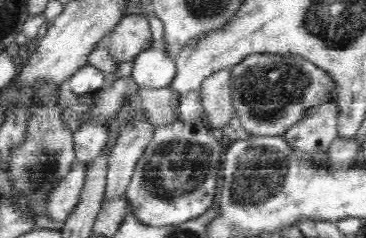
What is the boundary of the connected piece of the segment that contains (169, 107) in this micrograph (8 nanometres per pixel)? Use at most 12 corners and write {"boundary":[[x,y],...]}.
{"boundary":[[169,87],[141,88],[136,106],[151,124],[176,122],[181,95]]}

